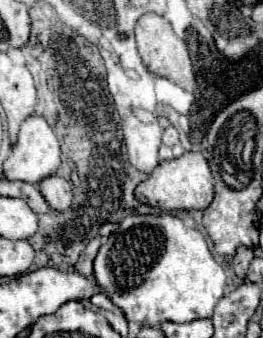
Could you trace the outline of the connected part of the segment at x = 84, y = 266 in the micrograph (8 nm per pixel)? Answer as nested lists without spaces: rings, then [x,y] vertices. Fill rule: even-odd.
[[[95,237],[95,239],[85,247],[85,251],[81,253],[79,261],[75,263],[75,269],[77,269],[81,275],[89,277],[89,279],[93,277],[93,259],[95,259],[99,247],[101,247],[101,237]]]

